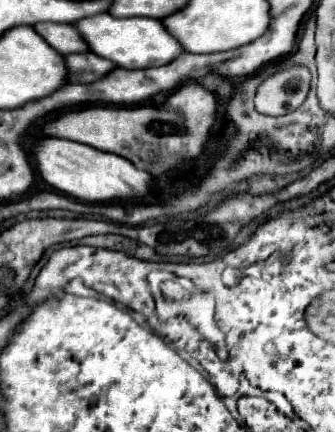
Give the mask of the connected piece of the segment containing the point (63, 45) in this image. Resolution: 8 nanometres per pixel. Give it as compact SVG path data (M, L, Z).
M34 25L34 31L40 33L44 41L48 33L48 45L52 45L52 49L56 49L60 55L88 51L88 45L72 25Z

